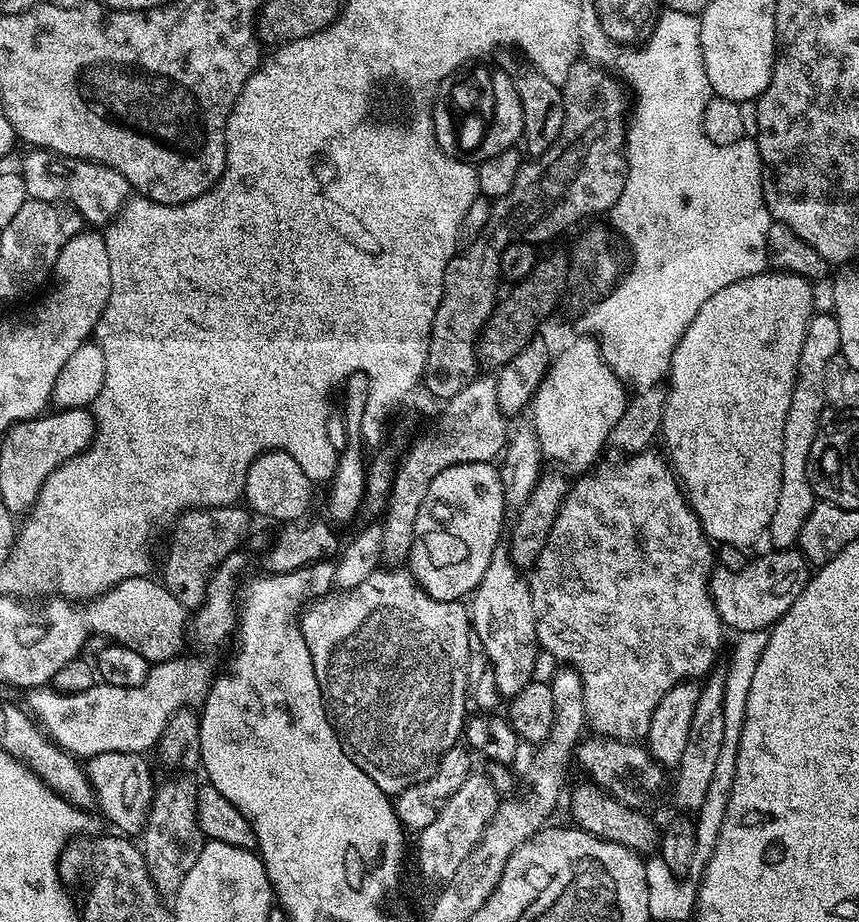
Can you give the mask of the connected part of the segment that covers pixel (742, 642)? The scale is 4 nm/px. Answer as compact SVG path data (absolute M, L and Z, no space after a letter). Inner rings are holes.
M765 630L744 631L737 633L736 642L730 654L730 664L725 667L724 686L724 733L716 770L714 784L705 797L705 801L698 811L700 822L698 824L701 835L714 838L719 835L721 819L725 817L726 806L729 804L730 790L733 788L734 770L737 768L737 751L740 748L742 722L745 720L746 699L750 692L751 679L754 678L754 669L758 666L758 661L762 658L762 651L768 645L768 633Z

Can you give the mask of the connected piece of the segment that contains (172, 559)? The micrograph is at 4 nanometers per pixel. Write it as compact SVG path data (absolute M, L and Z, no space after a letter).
M239 505L185 509L173 524L170 542L160 574L162 583L184 608L195 610L204 599L207 578L227 556L242 545L250 526L249 511Z

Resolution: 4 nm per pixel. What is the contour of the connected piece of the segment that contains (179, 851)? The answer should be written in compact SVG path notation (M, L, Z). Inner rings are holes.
M180 774L177 780L168 780L155 789L152 807L148 809L148 820L144 823L142 833L142 851L148 873L155 888L165 898L173 897L186 874L190 874L190 866L198 862L198 854L202 854L206 838L196 821L197 781L187 780L187 775Z

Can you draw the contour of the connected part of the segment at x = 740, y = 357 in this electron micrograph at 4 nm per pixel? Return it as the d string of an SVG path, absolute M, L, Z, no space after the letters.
M765 270L759 272L757 276L730 282L730 286L722 286L718 294L702 302L702 310L694 314L694 322L686 326L672 355L670 371L666 377L664 413L659 435L662 440L664 436L663 451L672 465L673 472L676 473L676 479L680 481L688 505L691 506L693 514L699 518L702 530L717 545L732 544L740 549L747 549L747 544L754 543L759 536L763 537L767 533L770 518L774 518L774 506L778 506L778 490L782 490L782 426L786 426L786 410L790 410L790 394L794 394L798 358L802 354L802 338L806 338L806 326L814 315L812 288L813 285L802 276L775 270Z

